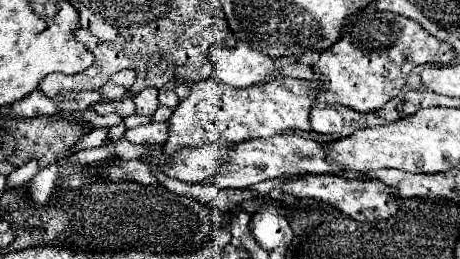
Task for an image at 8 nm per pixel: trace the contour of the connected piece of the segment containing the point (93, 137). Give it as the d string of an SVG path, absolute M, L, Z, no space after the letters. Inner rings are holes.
M100 127L100 129L92 129L90 133L86 133L76 145L74 145L74 153L86 149L86 147L98 147L108 139L108 129Z

